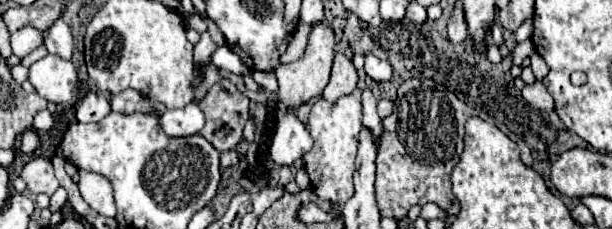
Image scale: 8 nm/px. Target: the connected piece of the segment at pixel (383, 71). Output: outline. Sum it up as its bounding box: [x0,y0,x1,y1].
[364,54,392,82]

